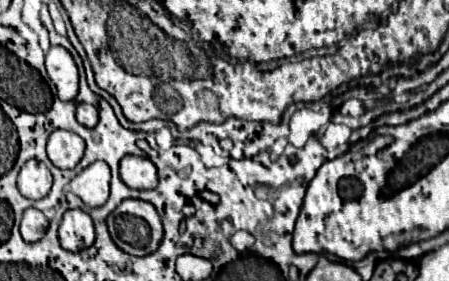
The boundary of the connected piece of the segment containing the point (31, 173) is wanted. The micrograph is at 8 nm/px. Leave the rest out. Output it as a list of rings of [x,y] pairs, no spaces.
[[[28,160],[18,174],[18,190],[30,200],[44,198],[52,188],[52,174],[44,162]]]

